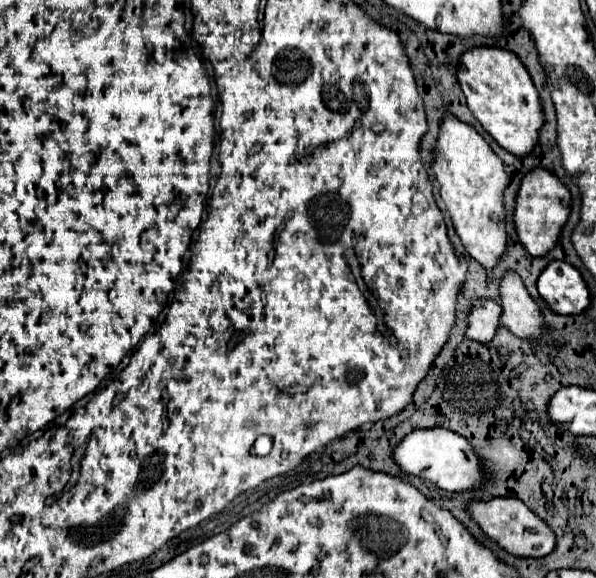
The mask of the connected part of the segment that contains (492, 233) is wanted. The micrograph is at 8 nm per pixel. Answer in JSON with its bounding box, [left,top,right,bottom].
[432,113,506,269]

